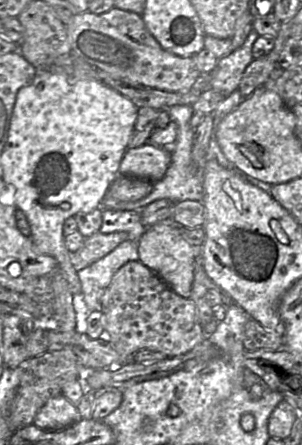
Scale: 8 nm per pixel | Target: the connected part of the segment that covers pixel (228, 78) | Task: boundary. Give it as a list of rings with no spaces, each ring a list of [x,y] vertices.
[[[252,29],[239,48],[218,60],[216,67],[210,73],[212,89],[222,93],[224,97],[238,89],[243,72],[254,59],[252,46],[258,37],[257,32]]]

